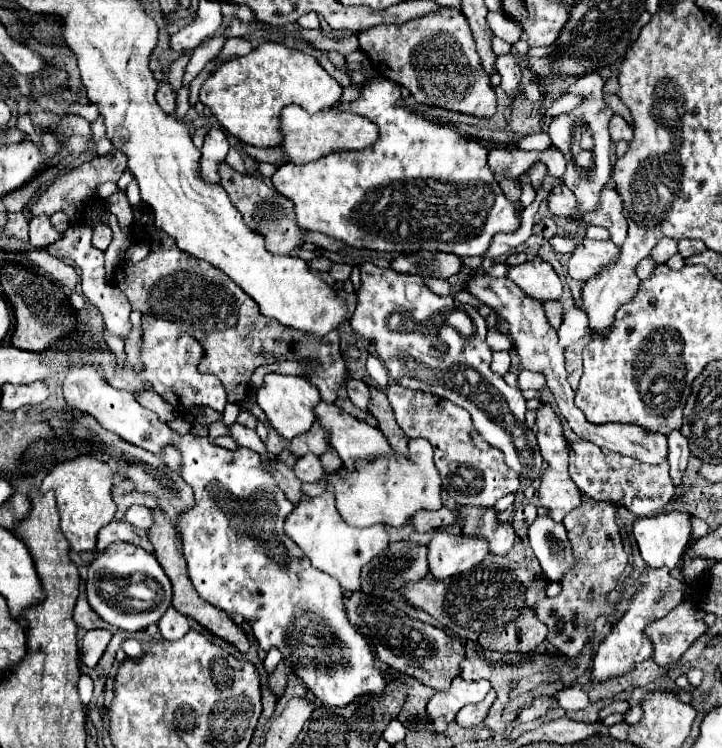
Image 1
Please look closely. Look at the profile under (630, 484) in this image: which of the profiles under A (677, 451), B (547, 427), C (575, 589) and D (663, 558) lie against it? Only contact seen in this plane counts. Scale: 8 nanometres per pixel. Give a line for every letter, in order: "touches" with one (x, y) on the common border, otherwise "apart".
A: touches (669, 474)
B: touches (569, 472)
C: touches (601, 501)
D: touches (650, 515)

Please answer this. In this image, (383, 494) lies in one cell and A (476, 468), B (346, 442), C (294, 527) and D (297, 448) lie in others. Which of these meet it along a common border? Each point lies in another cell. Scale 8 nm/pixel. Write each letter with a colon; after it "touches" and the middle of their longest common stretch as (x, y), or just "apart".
A: touches (433, 458)
B: touches (366, 458)
C: touches (344, 520)
D: touches (309, 452)

